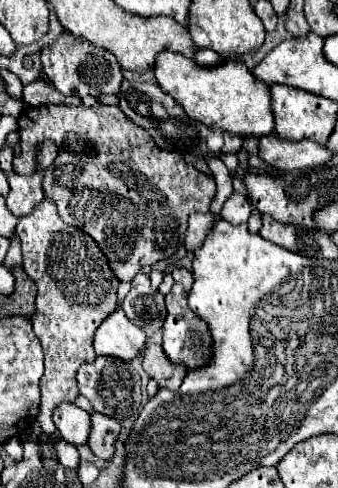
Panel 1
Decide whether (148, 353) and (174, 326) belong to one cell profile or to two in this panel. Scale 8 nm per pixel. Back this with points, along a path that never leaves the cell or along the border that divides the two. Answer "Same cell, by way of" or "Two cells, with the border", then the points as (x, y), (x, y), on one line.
Two cells, with the border (162, 346), (163, 352), (165, 353), (165, 356), (167, 356), (168, 361), (171, 361), (173, 362), (173, 364), (176, 365), (184, 366), (188, 371)

